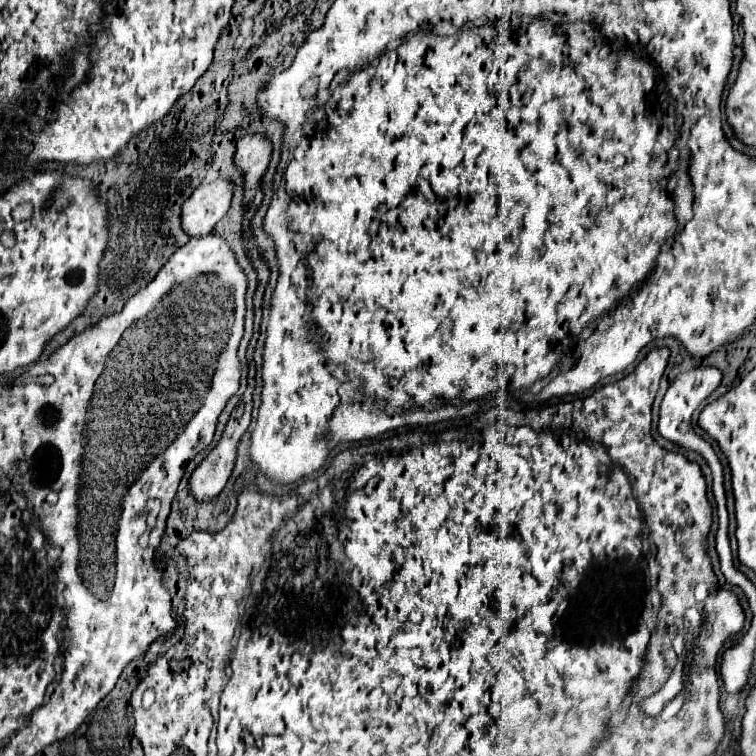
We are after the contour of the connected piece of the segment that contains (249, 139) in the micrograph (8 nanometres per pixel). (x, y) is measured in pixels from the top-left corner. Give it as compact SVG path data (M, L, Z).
M243 136L237 140L237 150L233 156L235 166L241 170L243 174L243 204L251 204L255 194L257 194L257 186L259 186L259 178L265 172L267 164L269 164L269 156L271 156L271 144L261 138L261 136Z

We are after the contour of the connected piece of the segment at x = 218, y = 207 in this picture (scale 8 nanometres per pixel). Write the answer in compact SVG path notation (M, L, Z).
M211 180L201 184L181 208L181 228L189 238L209 234L225 216L231 202L231 184L227 180Z

